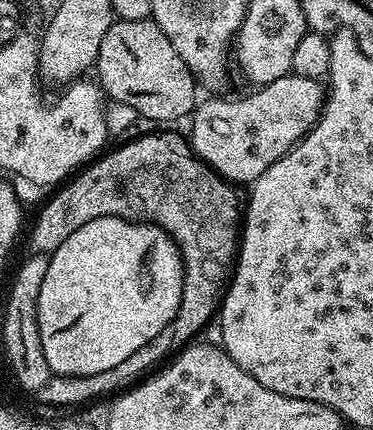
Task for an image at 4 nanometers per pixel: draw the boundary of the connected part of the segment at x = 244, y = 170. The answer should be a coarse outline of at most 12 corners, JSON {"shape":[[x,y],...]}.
{"shape":[[290,73],[198,102],[193,154],[252,185],[317,123],[322,80]]}

